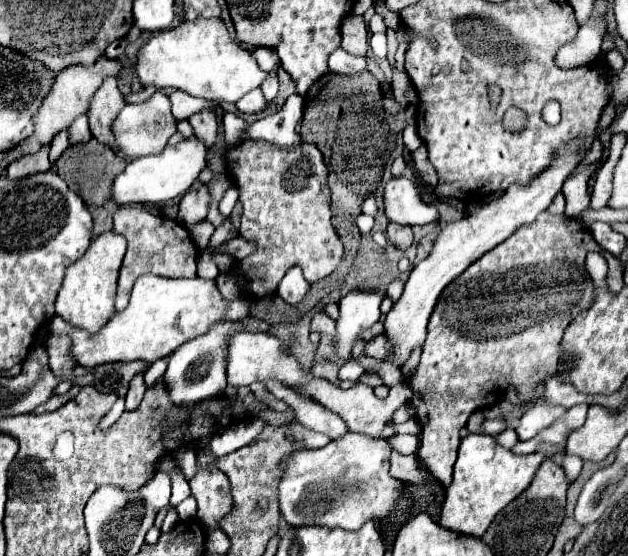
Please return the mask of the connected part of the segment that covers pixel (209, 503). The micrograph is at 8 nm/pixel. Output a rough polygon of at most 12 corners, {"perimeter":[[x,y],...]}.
{"perimeter":[[196,442],[200,468],[190,480],[198,520],[208,532],[232,510],[228,476]]}

